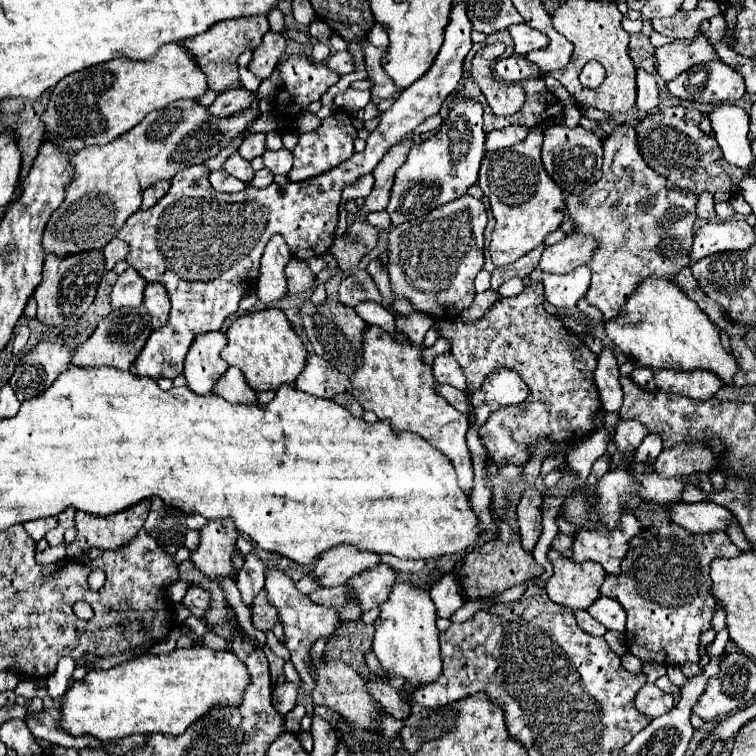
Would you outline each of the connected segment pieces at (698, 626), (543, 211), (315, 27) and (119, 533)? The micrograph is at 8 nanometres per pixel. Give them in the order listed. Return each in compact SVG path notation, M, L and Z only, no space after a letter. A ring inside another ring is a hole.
M655 522L651 528L645 528L635 540L631 540L629 544L629 552L625 556L625 560L621 562L621 574L619 576L605 576L605 582L601 586L601 594L603 596L609 596L613 600L617 600L623 610L627 612L627 630L625 630L625 638L627 638L627 646L629 646L629 652L635 654L641 662L659 662L659 664L665 664L665 666L679 666L679 664L685 664L685 662L699 662L699 636L711 628L711 618L715 614L715 602L711 600L711 578L709 578L709 564L713 558L735 558L739 556L741 550L729 540L727 534L691 534L689 530L673 524L673 522Z
M529 132L529 136L511 148L487 152L479 170L479 188L489 198L491 212L495 216L495 228L491 234L491 260L495 266L507 266L539 246L547 234L555 232L563 220L565 194L559 184L551 180L541 162L541 132Z
M316 18L309 26L309 34L316 39L329 39L332 34L331 27L323 22L320 18Z
M141 500L141 504L135 504L125 512L111 516L91 516L79 510L75 514L77 538L73 544L67 546L67 556L79 558L91 546L97 546L101 550L117 550L121 544L133 540L135 534L141 530L147 520L149 506L149 500Z

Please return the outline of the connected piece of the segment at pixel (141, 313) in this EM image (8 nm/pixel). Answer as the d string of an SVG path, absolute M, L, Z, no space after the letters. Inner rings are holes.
M143 306L139 308L119 308L113 310L109 316L105 316L95 332L73 350L73 366L79 368L101 368L111 366L117 370L129 370L133 366L133 360L143 350L147 338L151 334L151 318L147 316L147 310Z

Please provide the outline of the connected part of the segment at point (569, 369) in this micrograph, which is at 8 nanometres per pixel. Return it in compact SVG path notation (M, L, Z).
M531 284L515 298L501 298L481 320L477 320L473 324L467 324L461 318L459 320L457 318L455 320L437 320L441 336L451 340L451 354L463 368L466 389L469 393L479 390L485 378L495 368L501 368L501 366L517 370L529 386L529 398L523 404L509 406L505 410L491 414L491 418L479 428L479 436L497 466L523 464L529 458L529 444L537 442L539 438L551 438L557 442L575 444L581 438L587 438L591 432L595 432L597 428L603 426L603 422L599 426L593 424L593 418L601 410L599 394L597 394L597 388L593 382L593 370L597 364L597 356L593 352L589 352L587 346L583 344L583 340L575 332L567 330L561 320L557 320L555 316L551 316L543 310L543 300L545 300L543 286Z

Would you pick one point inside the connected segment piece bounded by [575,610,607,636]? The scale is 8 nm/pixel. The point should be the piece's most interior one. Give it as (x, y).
(588, 623)

